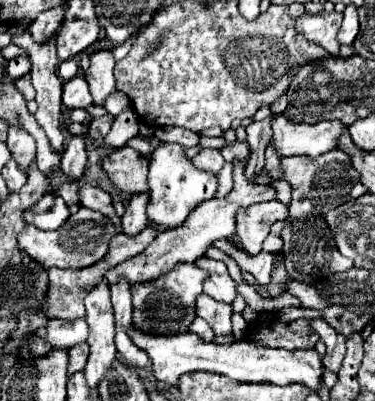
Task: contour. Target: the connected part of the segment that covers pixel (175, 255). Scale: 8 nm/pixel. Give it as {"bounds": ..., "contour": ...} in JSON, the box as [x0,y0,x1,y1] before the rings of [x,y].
{"bounds":[106,161,276,285],"contour":[[[241,161],[233,162],[233,188],[226,197],[222,199],[210,199],[202,205],[198,205],[186,219],[186,223],[182,223],[182,227],[174,227],[174,229],[166,229],[162,235],[158,235],[158,239],[154,239],[154,243],[138,257],[126,261],[126,263],[120,263],[118,267],[110,269],[106,273],[106,279],[110,285],[114,285],[118,281],[118,277],[126,277],[130,285],[134,283],[142,283],[142,281],[150,281],[150,279],[156,279],[158,275],[162,275],[164,271],[170,271],[176,263],[182,263],[182,261],[188,261],[188,263],[194,263],[196,259],[200,259],[206,249],[216,241],[216,235],[226,235],[224,239],[230,239],[232,233],[234,233],[234,227],[236,227],[236,211],[238,207],[242,205],[254,205],[258,201],[270,201],[270,199],[276,199],[276,191],[274,187],[270,185],[252,185],[248,183],[244,175],[244,169],[246,163]]]}

